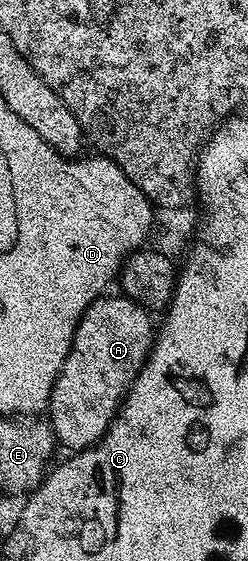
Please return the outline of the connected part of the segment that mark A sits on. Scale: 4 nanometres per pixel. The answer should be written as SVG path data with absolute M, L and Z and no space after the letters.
M103 295L90 304L86 314L80 319L70 353L52 391L48 406L48 420L54 428L59 446L69 451L81 451L95 445L108 431L108 427L118 416L122 402L130 391L130 384L138 377L138 372L150 355L150 348L156 338L156 325L150 322L151 314L143 305L125 295L110 297Z

